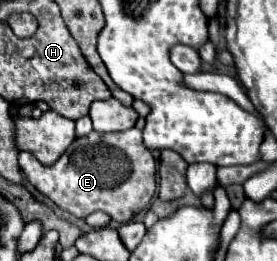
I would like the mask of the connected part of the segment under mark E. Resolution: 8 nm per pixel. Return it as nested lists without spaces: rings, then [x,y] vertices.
[[[131,128],[127,132],[95,132],[77,136],[75,142],[59,156],[51,166],[41,164],[33,154],[19,154],[19,168],[41,194],[53,200],[59,208],[77,218],[101,210],[115,222],[129,222],[133,214],[147,208],[155,194],[155,160],[145,148],[141,130]]]

